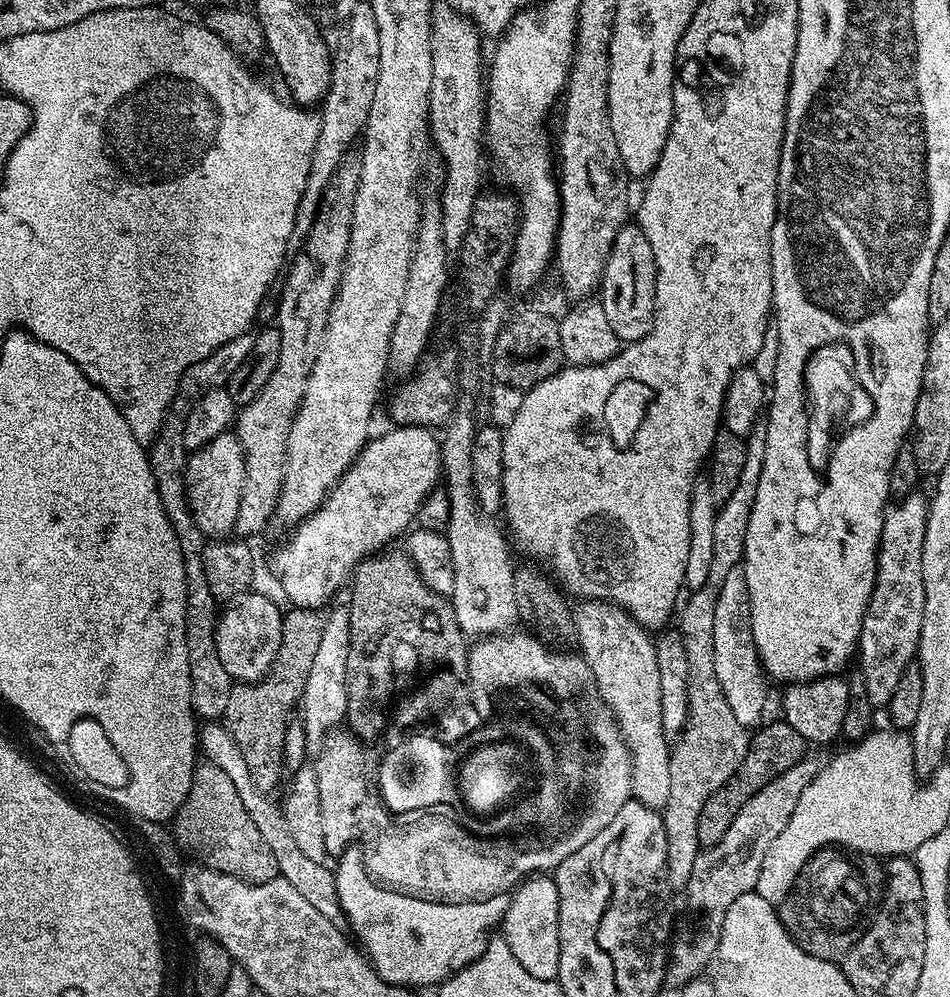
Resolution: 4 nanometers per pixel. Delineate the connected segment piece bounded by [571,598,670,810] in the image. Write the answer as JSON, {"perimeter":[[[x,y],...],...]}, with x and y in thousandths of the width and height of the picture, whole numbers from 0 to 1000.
{"perimeter":[[[611,600],[605,603],[604,609],[601,611],[602,624],[604,627],[604,639],[611,645],[608,654],[614,658],[617,665],[620,666],[621,672],[625,676],[625,684],[628,686],[628,692],[631,698],[636,702],[637,707],[644,714],[645,720],[648,722],[649,728],[653,730],[653,738],[658,744],[658,748],[662,751],[665,758],[665,793],[664,797],[672,803],[676,804],[682,810],[688,810],[692,812],[698,811],[701,800],[705,798],[705,739],[700,734],[697,728],[697,688],[693,681],[693,660],[691,659],[691,647],[687,639],[685,638],[683,631],[678,627],[673,626],[671,622],[663,617],[663,615],[652,610],[649,606],[645,606],[639,602],[621,602],[618,600]]]}

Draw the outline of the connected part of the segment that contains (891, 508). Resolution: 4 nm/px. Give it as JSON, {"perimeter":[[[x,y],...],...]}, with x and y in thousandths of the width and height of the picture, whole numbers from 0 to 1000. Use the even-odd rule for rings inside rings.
{"perimeter":[[[960,492],[931,511],[926,546],[922,550],[922,583],[907,620],[903,647],[903,677],[909,681],[914,702],[920,708],[934,707],[945,689],[945,680],[965,659],[971,636],[975,592],[971,584],[971,552],[975,540],[978,498]]]}

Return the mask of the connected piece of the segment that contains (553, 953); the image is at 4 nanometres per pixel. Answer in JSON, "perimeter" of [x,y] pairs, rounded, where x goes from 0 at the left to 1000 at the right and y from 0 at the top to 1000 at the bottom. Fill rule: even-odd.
{"perimeter":[[[561,877],[543,888],[537,898],[537,909],[528,924],[528,941],[541,953],[541,961],[554,969],[562,981],[585,983],[589,960],[589,922],[587,921],[587,889],[577,877]]]}

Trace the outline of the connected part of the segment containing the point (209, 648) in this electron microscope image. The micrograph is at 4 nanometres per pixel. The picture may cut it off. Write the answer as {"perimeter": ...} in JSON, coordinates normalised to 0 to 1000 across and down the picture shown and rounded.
{"perimeter":[[[258,335],[251,337],[238,343],[234,347],[229,347],[229,351],[225,351],[225,355],[221,355],[217,359],[213,359],[208,363],[204,363],[192,375],[192,379],[187,383],[187,391],[181,400],[181,408],[177,410],[173,426],[168,429],[168,436],[160,442],[155,450],[156,462],[158,463],[158,471],[162,475],[162,483],[166,491],[166,499],[171,504],[171,512],[175,512],[175,520],[179,520],[179,528],[183,528],[183,536],[187,540],[187,548],[192,548],[192,560],[196,568],[196,616],[194,617],[194,635],[196,636],[196,644],[198,645],[198,667],[200,668],[200,688],[202,689],[202,713],[212,723],[227,724],[235,719],[238,712],[238,704],[242,701],[242,692],[245,688],[245,682],[242,676],[238,676],[238,671],[234,669],[234,664],[229,664],[229,652],[225,648],[225,636],[227,635],[226,620],[229,616],[228,603],[224,602],[221,596],[221,588],[217,588],[217,576],[213,568],[213,560],[215,559],[215,548],[217,540],[208,532],[208,528],[204,524],[204,520],[198,511],[198,501],[194,494],[194,466],[196,464],[196,450],[192,443],[192,435],[194,434],[194,418],[198,412],[202,410],[202,405],[208,399],[213,399],[213,395],[217,395],[223,389],[235,389],[240,384],[242,375],[246,375],[246,371],[251,371],[251,367],[255,367],[255,359],[259,359],[259,355],[263,355],[263,347],[265,346],[265,337]]]}

